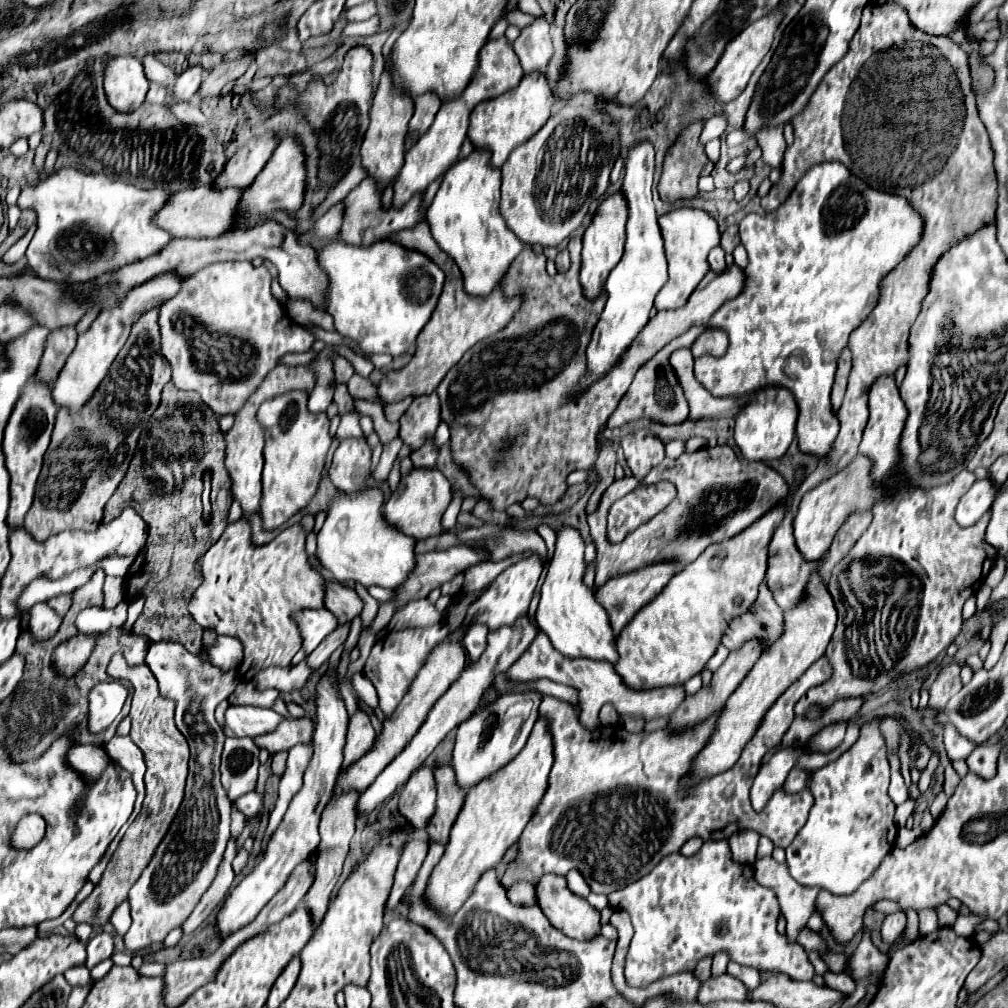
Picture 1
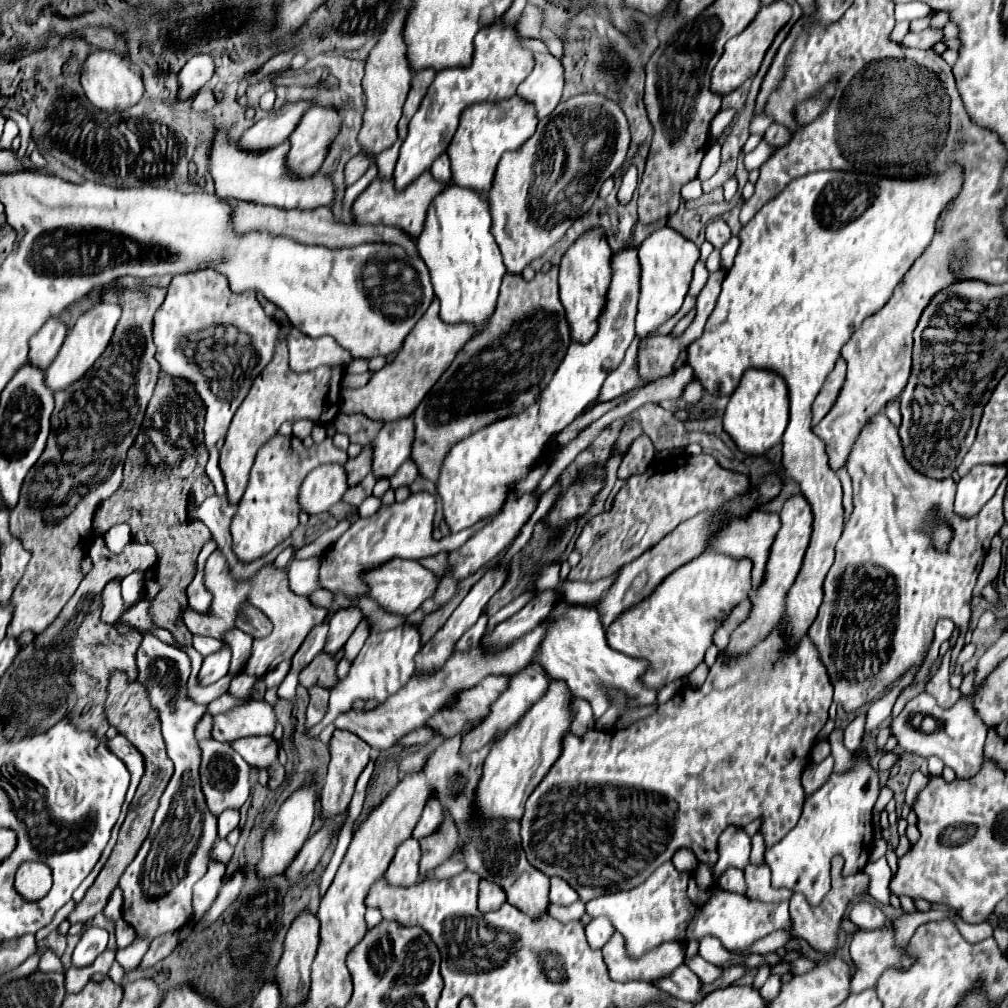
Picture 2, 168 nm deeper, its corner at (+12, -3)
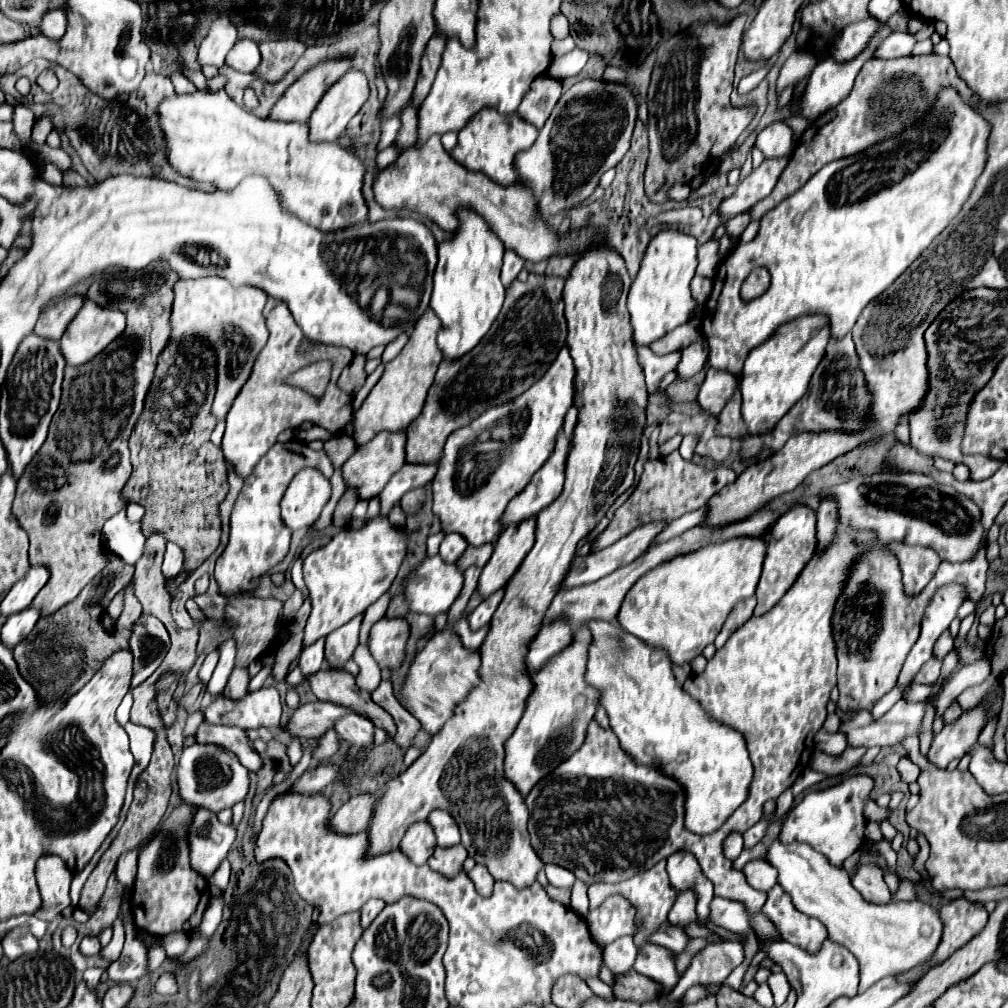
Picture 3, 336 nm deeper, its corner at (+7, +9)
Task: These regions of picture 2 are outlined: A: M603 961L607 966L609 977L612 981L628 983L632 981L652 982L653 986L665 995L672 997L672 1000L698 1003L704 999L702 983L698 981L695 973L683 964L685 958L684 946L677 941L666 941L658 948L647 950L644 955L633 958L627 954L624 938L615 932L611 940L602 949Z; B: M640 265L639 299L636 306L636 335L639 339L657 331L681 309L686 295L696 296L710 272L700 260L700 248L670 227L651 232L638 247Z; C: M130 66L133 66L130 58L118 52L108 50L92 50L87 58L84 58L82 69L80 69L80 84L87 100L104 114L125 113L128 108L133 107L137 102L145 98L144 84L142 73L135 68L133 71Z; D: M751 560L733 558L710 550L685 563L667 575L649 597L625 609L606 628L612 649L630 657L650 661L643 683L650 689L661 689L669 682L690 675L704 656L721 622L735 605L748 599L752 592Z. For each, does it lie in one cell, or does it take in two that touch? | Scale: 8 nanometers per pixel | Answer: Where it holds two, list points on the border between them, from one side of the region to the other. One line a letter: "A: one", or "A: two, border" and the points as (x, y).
A: two, border (682, 964), (679, 964), (670, 972), (656, 978), (652, 982)
B: two, border (699, 260), (693, 265), (688, 293)
C: one
D: one

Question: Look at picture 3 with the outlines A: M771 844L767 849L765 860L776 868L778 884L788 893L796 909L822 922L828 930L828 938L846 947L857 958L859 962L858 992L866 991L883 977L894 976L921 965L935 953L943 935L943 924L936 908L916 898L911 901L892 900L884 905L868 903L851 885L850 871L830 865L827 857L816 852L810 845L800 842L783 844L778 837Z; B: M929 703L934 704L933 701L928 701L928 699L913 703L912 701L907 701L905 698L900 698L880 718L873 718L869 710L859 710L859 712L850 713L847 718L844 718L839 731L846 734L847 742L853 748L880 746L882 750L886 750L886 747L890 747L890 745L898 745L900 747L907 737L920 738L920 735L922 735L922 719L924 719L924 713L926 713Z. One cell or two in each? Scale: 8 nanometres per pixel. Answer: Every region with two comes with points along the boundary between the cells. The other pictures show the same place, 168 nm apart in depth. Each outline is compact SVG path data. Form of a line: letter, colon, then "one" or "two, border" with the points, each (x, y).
A: one
B: one

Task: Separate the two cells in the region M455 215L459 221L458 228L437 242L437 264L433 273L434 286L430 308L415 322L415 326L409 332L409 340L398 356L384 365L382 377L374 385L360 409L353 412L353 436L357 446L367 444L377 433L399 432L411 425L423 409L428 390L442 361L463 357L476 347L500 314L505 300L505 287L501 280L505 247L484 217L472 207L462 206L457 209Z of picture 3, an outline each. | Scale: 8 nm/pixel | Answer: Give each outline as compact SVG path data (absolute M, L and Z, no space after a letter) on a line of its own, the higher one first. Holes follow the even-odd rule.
M468 205L457 209L458 228L437 242L437 264L433 273L430 308L440 319L443 328L437 343L445 360L463 357L486 336L502 309L505 287L501 267L505 247L490 225Z
M426 309L409 332L409 340L395 359L384 365L382 377L360 409L353 412L354 440L357 446L365 445L381 432L399 432L411 425L423 409L428 390L434 381L439 365L444 360L438 347L438 332L443 328L433 309Z

